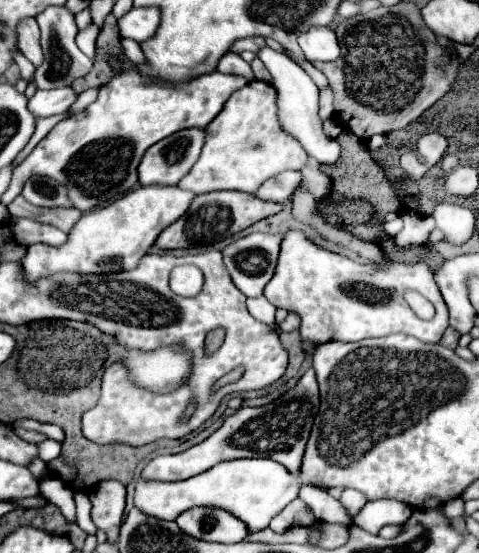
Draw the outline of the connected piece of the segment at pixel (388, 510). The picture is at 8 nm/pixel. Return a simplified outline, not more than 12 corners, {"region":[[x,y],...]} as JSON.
{"region":[[394,499],[368,501],[355,524],[378,534],[400,525],[412,507]]}

